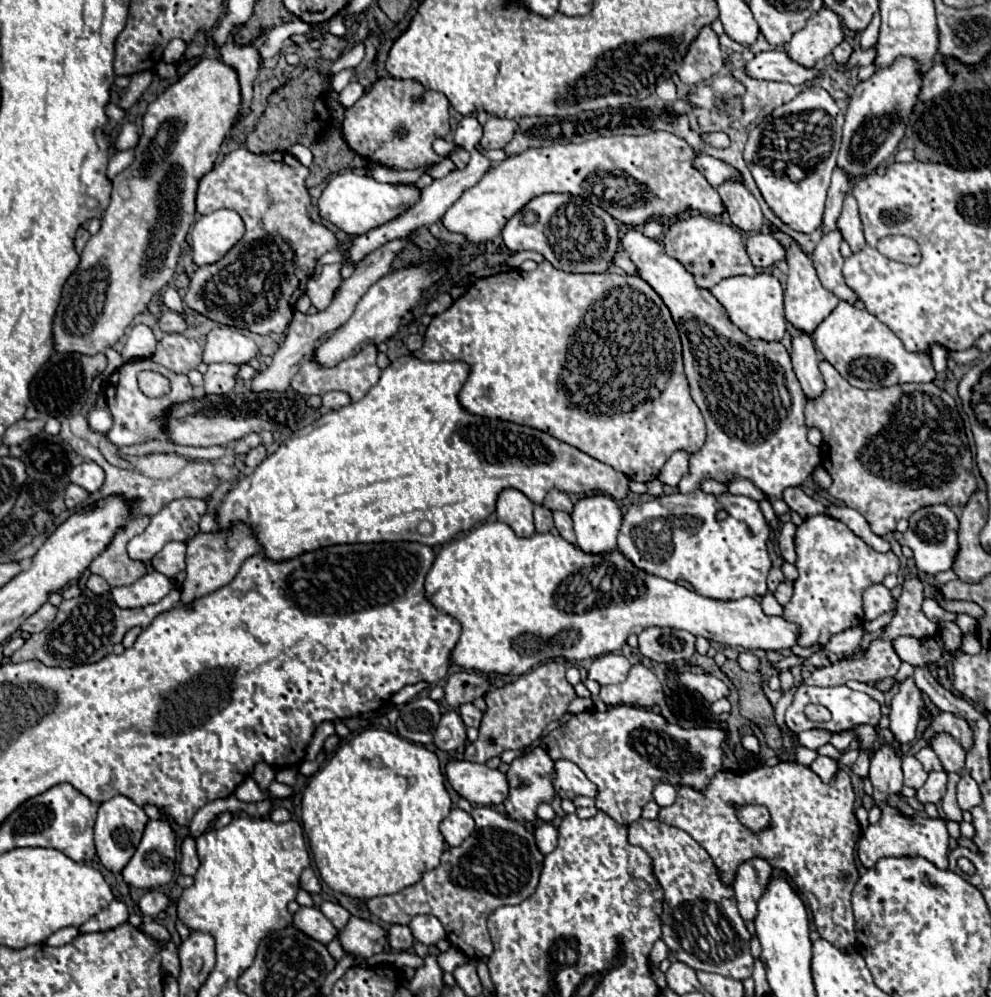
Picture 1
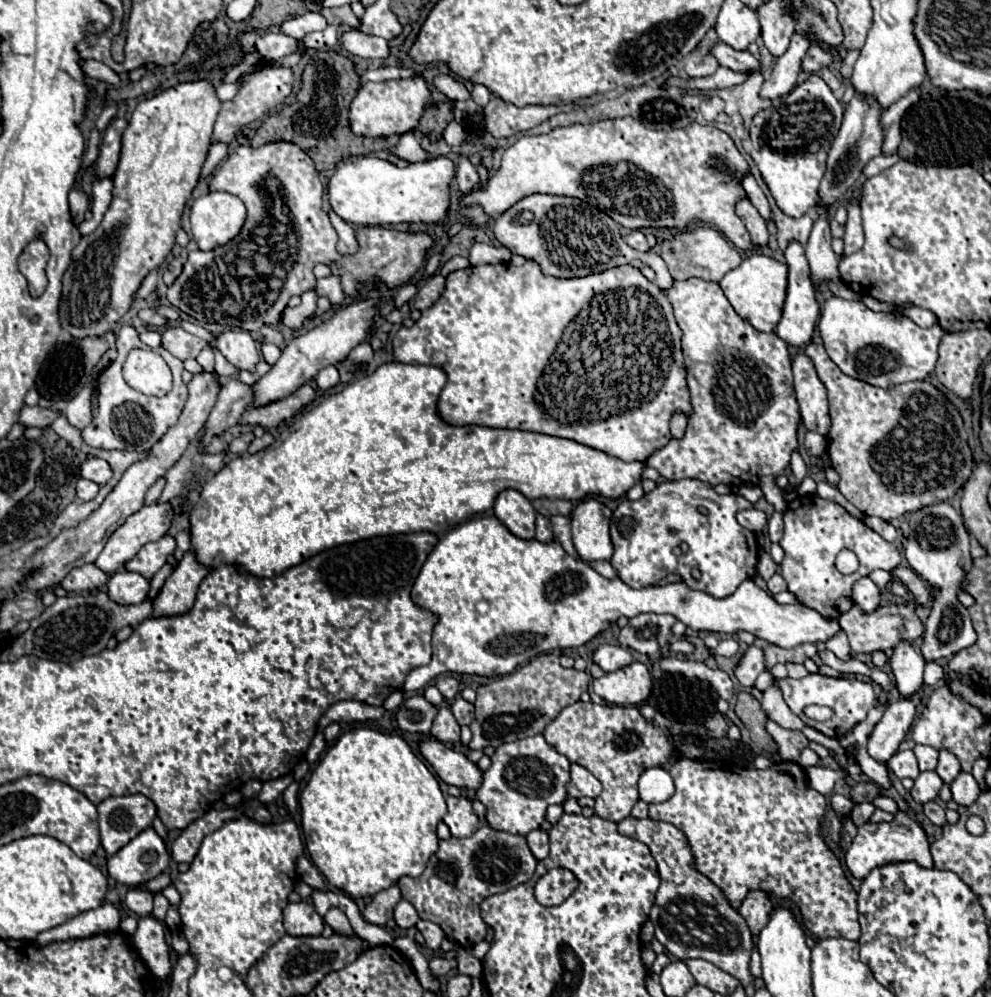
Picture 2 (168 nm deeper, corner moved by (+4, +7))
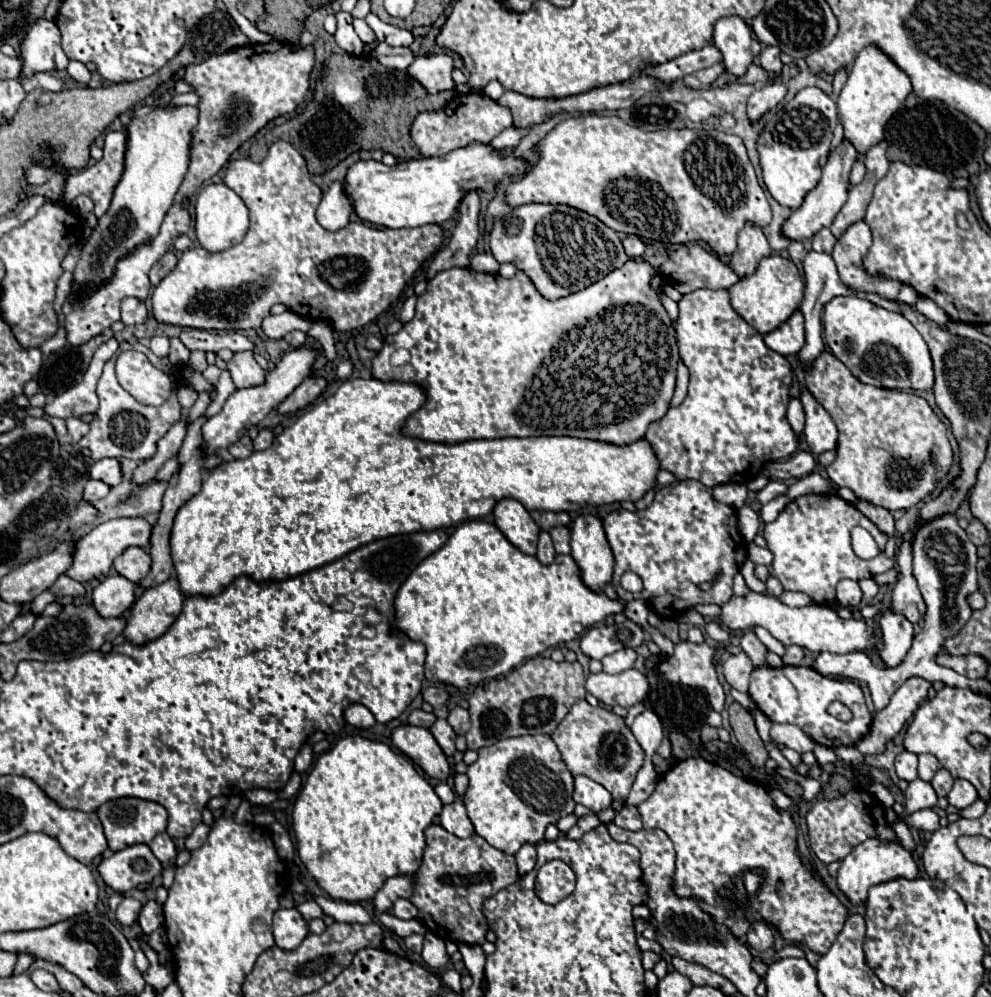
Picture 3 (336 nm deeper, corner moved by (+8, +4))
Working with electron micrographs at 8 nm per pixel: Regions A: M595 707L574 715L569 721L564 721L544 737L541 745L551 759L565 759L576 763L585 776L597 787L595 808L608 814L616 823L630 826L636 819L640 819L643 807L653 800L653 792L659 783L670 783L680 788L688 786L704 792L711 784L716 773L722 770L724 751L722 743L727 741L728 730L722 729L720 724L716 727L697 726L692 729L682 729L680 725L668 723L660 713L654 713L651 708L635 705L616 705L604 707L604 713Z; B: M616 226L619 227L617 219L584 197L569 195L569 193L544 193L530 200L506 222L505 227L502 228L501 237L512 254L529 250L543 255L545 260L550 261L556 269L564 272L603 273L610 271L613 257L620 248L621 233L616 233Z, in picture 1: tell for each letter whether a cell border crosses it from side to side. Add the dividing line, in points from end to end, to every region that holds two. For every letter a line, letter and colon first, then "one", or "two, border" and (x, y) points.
A: one
B: one

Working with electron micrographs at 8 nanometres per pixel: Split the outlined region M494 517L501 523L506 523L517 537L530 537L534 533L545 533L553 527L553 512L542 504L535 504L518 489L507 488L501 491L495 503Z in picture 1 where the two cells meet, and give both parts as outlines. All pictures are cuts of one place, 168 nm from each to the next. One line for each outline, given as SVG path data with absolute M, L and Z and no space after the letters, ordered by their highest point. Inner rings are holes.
M507 488L497 497L494 517L511 527L517 537L530 537L537 533L533 521L534 504L522 491Z
M534 504L533 521L538 533L549 532L553 527L553 512L542 504Z

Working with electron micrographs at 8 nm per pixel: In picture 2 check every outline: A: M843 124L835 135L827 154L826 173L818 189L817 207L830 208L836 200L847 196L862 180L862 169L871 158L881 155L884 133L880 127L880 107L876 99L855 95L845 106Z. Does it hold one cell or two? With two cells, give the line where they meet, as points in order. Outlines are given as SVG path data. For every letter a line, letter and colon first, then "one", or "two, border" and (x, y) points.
A: one

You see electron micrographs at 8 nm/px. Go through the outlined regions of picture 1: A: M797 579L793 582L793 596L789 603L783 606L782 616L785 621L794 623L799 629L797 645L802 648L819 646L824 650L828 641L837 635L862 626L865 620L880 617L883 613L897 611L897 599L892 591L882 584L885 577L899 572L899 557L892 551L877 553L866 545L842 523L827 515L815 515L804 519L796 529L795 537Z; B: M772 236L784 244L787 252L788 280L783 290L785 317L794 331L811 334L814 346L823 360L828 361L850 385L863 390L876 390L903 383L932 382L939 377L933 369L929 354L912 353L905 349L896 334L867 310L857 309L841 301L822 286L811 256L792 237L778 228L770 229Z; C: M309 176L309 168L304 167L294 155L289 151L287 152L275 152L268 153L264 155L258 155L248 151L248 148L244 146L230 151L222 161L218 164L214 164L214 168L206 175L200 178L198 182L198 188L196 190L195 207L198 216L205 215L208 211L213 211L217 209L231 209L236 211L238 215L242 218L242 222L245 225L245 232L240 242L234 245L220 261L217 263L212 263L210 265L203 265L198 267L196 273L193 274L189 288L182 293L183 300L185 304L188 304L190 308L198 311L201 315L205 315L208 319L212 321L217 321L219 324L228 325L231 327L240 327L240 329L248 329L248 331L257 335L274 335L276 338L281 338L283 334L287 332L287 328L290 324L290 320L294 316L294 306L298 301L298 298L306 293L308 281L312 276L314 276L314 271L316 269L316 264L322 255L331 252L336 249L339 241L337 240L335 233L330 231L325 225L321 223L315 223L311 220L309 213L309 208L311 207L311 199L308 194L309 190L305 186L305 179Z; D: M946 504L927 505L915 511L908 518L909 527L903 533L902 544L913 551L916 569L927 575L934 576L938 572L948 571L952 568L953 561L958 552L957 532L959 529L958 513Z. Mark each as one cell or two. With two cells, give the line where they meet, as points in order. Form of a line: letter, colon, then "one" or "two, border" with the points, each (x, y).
A: two, border (881, 584), (871, 584), (862, 594), (863, 617), (865, 619)
B: two, border (840, 299), (825, 317), (811, 334)
C: one
D: one

